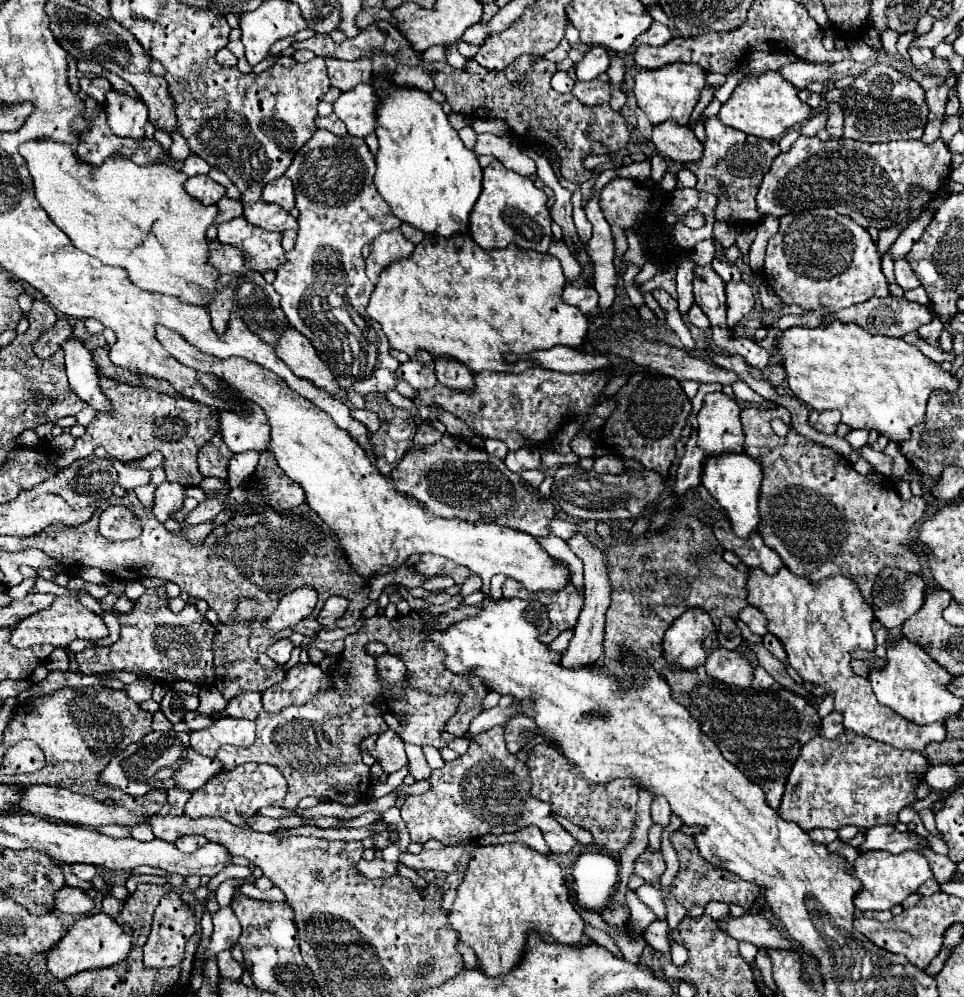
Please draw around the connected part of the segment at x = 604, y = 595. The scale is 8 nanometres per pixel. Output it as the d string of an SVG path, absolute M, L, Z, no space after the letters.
M576 534L568 540L570 550L584 562L584 608L580 612L578 624L574 628L574 638L570 640L568 650L562 656L566 668L578 668L582 664L592 664L602 656L602 638L604 638L604 614L610 606L612 586L608 584L608 562L600 548L596 548L586 536Z

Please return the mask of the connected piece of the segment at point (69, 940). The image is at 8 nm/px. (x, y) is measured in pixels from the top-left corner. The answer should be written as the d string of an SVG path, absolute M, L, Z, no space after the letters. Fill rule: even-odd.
M98 912L92 916L80 918L64 934L60 944L56 944L56 948L52 948L48 952L46 966L56 978L66 980L78 972L94 970L94 968L108 968L108 966L124 960L130 952L130 946L132 946L132 928L128 928L128 924L118 924L114 918L110 918L104 912Z

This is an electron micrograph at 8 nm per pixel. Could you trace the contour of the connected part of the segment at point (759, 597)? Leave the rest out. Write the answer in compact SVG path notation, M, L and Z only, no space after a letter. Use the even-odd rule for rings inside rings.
M752 568L748 576L748 602L766 616L768 632L782 642L788 664L800 678L812 686L822 686L826 696L834 698L834 710L842 712L844 728L894 748L916 752L922 752L930 742L942 742L946 738L944 724L916 726L890 708L884 708L876 700L870 680L852 672L852 650L874 650L876 642L872 634L874 612L850 578L832 576L818 584L810 584L788 568L782 568L776 576Z

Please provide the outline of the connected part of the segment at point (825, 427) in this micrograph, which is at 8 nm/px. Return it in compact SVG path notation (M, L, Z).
M828 410L828 412L810 412L810 424L818 432L824 434L834 434L836 426L840 424L840 412Z

